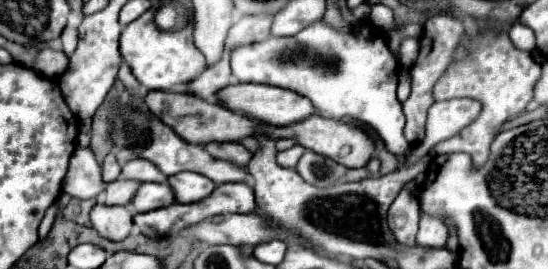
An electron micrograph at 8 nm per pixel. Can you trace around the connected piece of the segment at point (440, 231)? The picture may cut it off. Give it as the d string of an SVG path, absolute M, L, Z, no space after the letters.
M422 214L420 216L420 228L416 234L416 244L428 246L428 248L446 248L448 228L438 218Z

